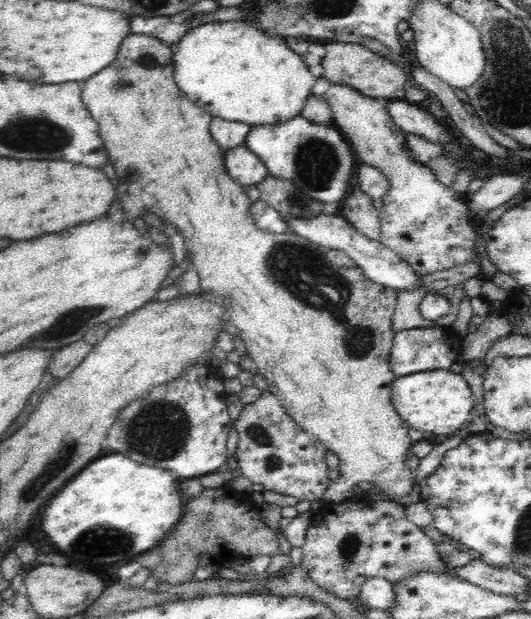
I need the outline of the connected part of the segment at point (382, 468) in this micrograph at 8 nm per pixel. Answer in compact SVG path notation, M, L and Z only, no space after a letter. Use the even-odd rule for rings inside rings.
M130 33L120 43L118 54L116 59L112 60L112 64L106 66L104 70L100 70L98 74L94 74L90 80L86 80L82 84L82 101L84 106L91 112L92 119L98 124L100 138L104 141L104 148L108 152L108 156L110 156L108 160L116 168L116 174L118 174L118 180L120 180L116 194L118 194L118 200L123 207L122 216L126 218L126 221L133 222L135 218L142 216L142 211L150 210L150 212L156 214L164 222L170 222L172 225L176 225L176 229L180 229L180 233L184 237L186 250L191 252L190 266L198 270L202 289L208 291L208 293L214 293L214 295L218 295L222 299L224 297L228 299L228 312L225 314L230 316L230 322L240 332L240 338L244 341L247 355L254 360L257 372L260 372L267 380L268 390L276 398L279 398L279 402L284 407L286 414L289 414L306 434L322 441L327 450L334 452L338 456L339 478L330 483L330 486L328 486L320 500L328 503L344 502L344 500L350 499L353 496L355 492L352 487L359 482L374 484L376 490L380 490L380 494L388 496L390 501L396 502L396 496L398 498L408 496L416 485L416 482L414 482L414 472L406 467L406 459L409 457L410 446L414 444L414 441L408 435L409 424L402 420L402 417L394 408L391 399L392 385L397 377L392 373L389 361L392 342L396 334L391 324L395 306L397 305L397 291L369 279L358 266L337 269L336 266L332 266L324 258L323 250L319 249L315 243L307 238L294 233L288 234L286 232L285 234L280 234L256 228L254 219L249 211L249 206L252 203L249 202L247 189L242 187L239 182L236 182L227 173L224 164L224 151L210 133L210 124L213 117L211 114L205 113L204 110L200 110L196 104L192 104L181 93L180 88L174 81L172 54L171 47L160 41L159 38L145 34Z

